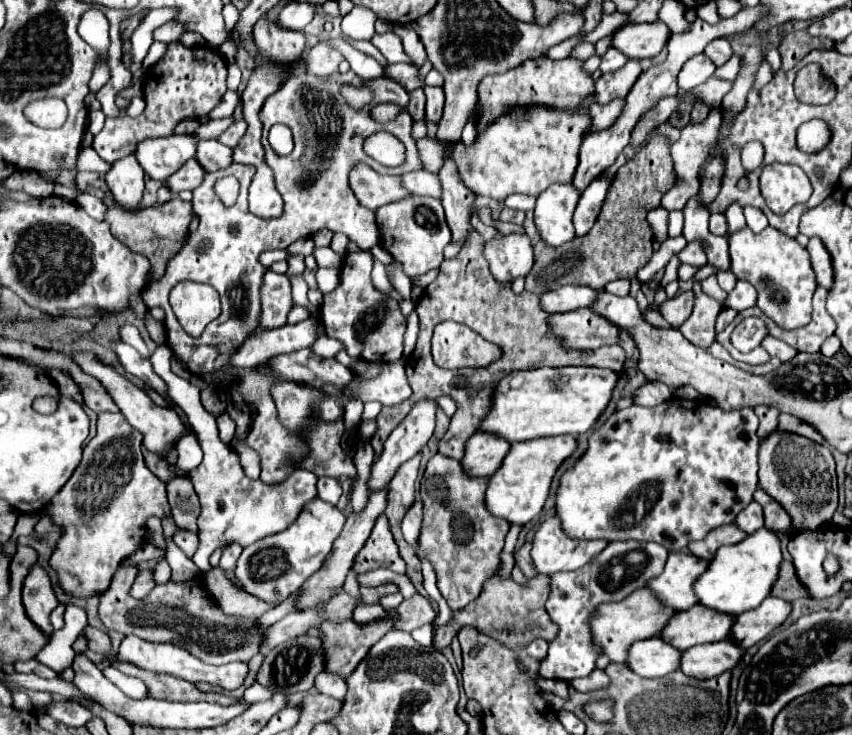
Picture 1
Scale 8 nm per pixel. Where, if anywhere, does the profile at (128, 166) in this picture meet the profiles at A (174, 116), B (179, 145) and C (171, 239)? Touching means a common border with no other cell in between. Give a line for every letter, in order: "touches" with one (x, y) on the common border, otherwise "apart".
A: touches (122, 157)
B: touches (139, 163)
C: touches (129, 211)

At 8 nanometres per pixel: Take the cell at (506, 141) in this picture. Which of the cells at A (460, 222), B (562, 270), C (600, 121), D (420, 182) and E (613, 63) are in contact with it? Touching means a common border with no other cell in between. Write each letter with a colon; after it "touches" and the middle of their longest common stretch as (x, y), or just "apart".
A: touches (457, 171)
B: apart
C: touches (599, 104)
D: touches (429, 170)
E: touches (616, 69)

